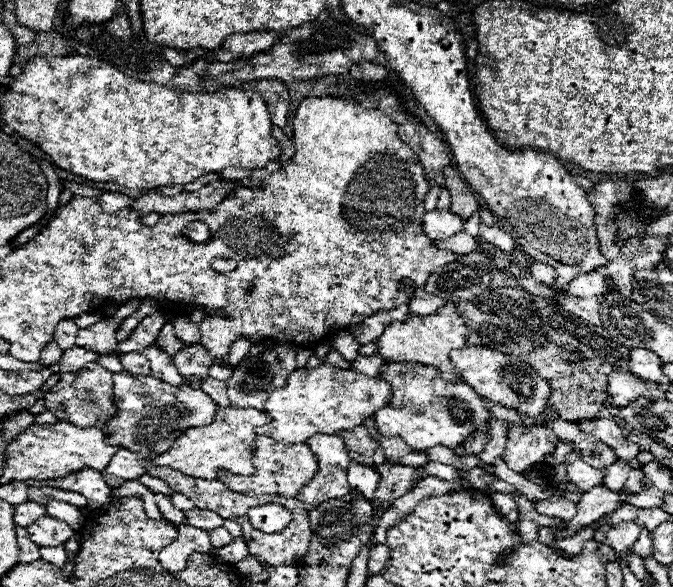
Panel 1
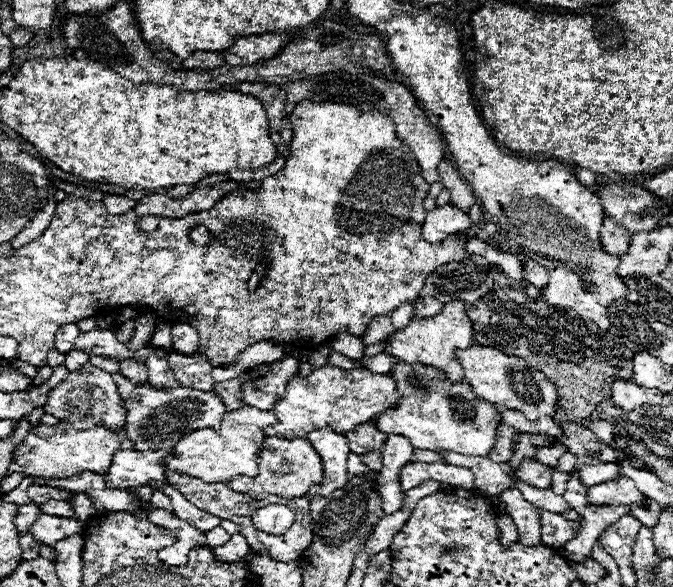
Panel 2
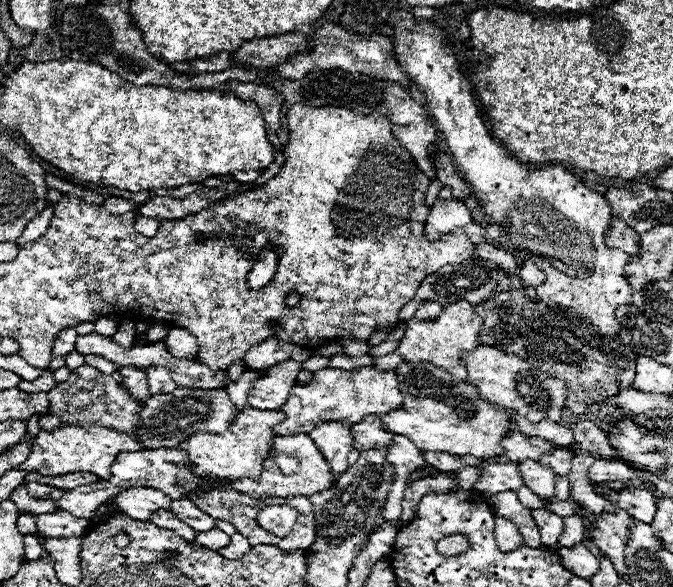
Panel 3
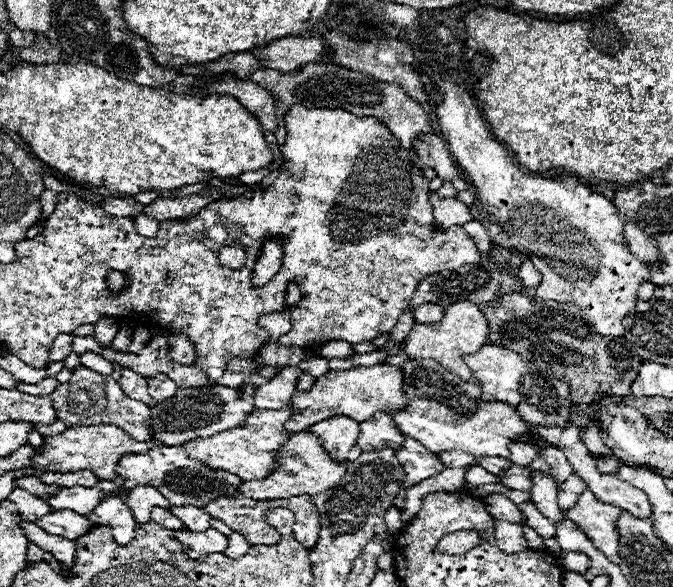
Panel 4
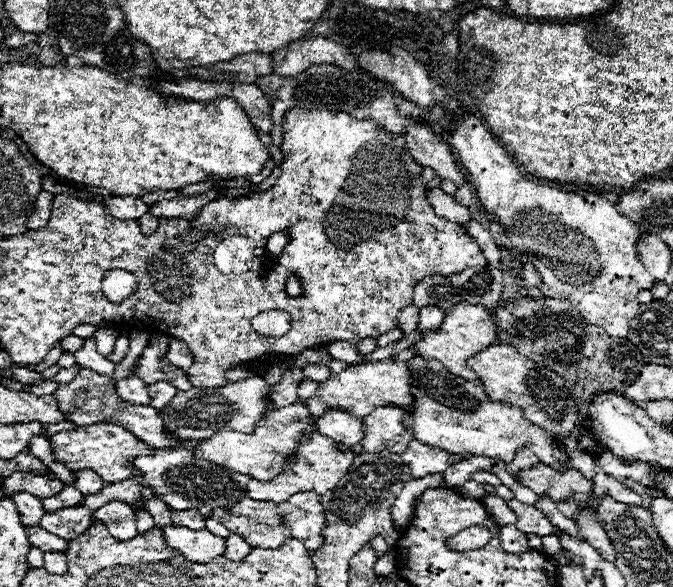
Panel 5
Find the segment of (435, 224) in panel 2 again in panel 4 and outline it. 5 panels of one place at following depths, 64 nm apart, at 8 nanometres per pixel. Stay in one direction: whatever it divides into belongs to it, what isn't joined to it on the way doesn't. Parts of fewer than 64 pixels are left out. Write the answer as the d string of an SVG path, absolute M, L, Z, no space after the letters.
M430 194L430 204L434 212L434 222L442 228L450 228L456 224L464 226L472 220L470 208L456 198L440 198L438 194Z

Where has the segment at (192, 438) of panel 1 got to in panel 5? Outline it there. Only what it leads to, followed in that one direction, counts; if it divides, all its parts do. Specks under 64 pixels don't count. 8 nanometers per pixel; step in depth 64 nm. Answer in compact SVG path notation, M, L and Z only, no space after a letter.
M292 404L288 408L268 412L256 422L256 428L250 434L222 430L202 442L196 442L196 448L192 452L196 452L196 456L200 456L202 460L208 460L216 466L226 466L240 474L248 474L254 480L272 480L272 476L282 472L284 460L296 450L296 440L310 432L314 432L314 422L308 416L308 408L304 408L302 404Z

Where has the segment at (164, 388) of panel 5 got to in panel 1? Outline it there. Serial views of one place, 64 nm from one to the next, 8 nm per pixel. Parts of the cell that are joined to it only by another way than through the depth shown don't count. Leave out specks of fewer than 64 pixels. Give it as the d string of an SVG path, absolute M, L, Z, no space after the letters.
M152 344L148 350L144 350L144 354L148 356L150 362L150 370L154 376L160 376L164 382L172 384L172 386L180 386L182 384L182 376L174 364L174 358L166 352L160 350L158 344Z

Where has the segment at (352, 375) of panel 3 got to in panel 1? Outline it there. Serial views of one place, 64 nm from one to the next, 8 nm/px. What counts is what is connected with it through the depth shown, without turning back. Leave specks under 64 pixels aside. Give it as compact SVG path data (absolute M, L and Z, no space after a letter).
M322 364L318 368L298 368L288 376L284 388L276 388L266 400L266 414L272 416L272 422L256 428L256 434L270 436L284 444L294 444L306 440L314 434L334 434L360 426L372 412L384 408L390 400L390 384L380 378L360 376L352 370L334 368Z

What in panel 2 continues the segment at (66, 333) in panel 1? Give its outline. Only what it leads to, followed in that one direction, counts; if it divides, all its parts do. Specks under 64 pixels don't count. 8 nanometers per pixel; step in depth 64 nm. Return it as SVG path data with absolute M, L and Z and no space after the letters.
M64 324L64 326L60 326L58 332L56 332L54 346L56 346L62 354L66 354L66 352L74 350L74 340L76 340L78 334L80 334L80 330L78 330L76 324Z

